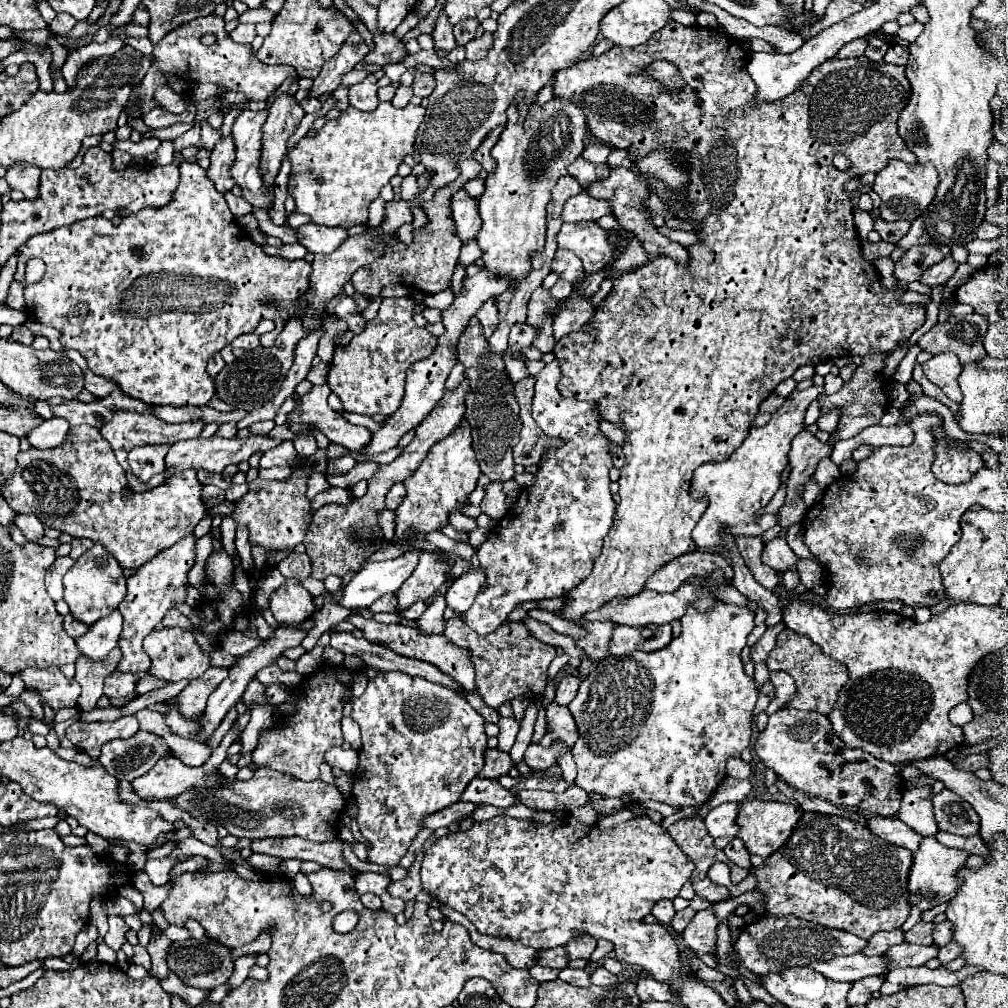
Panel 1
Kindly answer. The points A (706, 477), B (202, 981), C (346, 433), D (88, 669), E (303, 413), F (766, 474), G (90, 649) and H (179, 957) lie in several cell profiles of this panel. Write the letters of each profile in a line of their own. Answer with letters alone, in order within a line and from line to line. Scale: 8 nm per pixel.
A F
B H
C E
D
G

